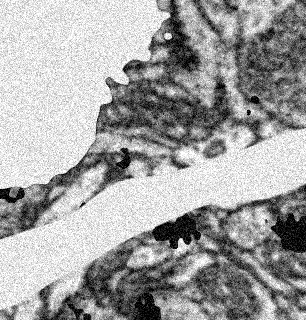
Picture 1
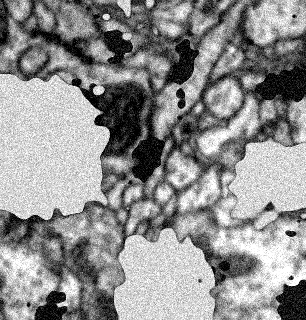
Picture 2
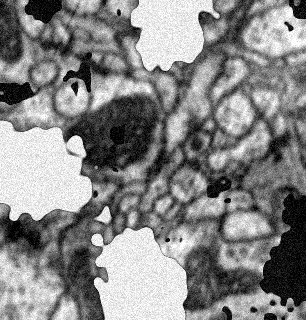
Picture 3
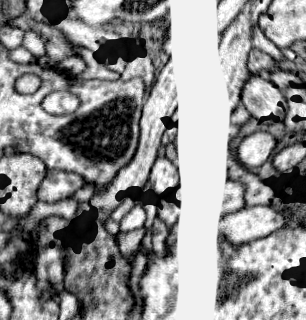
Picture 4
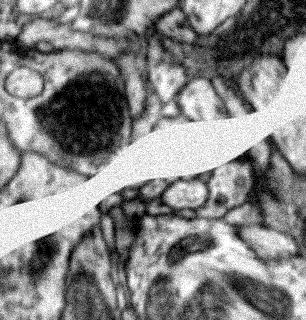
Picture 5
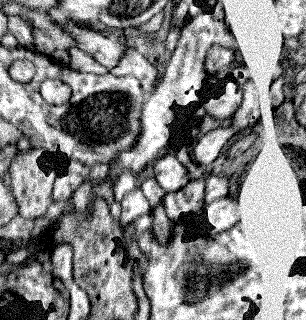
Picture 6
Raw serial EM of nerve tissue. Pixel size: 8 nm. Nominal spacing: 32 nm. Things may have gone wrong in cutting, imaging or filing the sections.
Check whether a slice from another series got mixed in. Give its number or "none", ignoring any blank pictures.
1

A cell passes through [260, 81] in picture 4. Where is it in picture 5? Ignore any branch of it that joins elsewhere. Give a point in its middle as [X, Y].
[198, 100]

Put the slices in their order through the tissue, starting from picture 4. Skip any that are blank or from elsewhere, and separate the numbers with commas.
4, 6, 2, 3, 5

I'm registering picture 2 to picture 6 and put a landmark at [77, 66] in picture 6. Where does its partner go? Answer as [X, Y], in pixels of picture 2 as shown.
[89, 56]

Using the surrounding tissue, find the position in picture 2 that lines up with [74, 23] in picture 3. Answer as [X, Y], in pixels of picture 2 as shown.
[60, 10]

